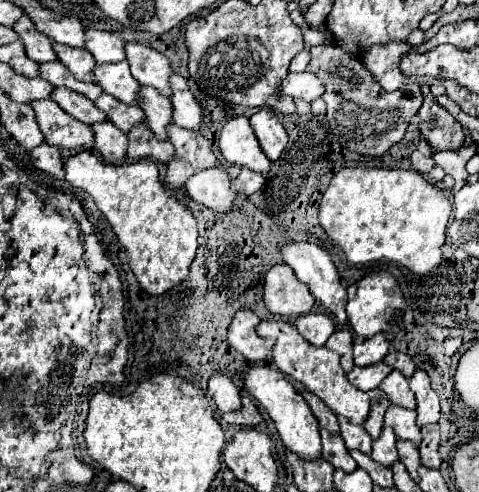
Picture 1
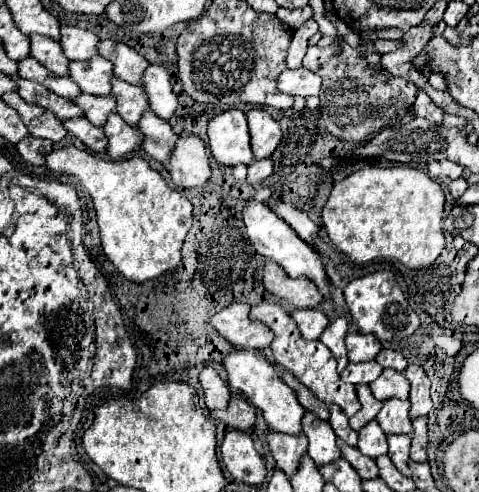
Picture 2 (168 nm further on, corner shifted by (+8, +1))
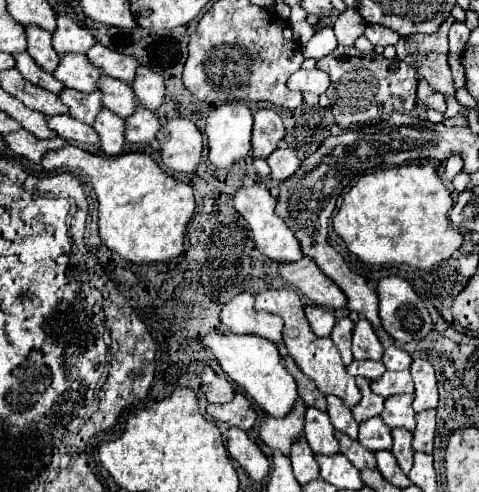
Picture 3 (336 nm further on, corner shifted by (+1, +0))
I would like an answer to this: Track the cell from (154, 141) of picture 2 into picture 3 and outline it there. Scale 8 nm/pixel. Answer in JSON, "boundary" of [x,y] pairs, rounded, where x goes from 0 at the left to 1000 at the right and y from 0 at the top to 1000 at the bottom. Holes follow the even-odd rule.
{"boundary":[[[286,217],[282,234],[273,234],[273,242],[265,242],[261,250],[265,250],[261,278],[269,291],[315,295],[336,262],[332,238],[319,226],[307,226],[303,217]]]}

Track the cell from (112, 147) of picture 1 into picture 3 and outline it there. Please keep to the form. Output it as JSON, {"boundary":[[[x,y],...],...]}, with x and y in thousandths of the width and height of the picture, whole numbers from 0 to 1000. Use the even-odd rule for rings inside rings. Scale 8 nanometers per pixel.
{"boundary":[[[115,234],[102,238],[102,258],[140,287],[161,287],[161,291],[190,291],[190,295],[207,295],[207,274],[198,270],[198,262],[148,234]]]}

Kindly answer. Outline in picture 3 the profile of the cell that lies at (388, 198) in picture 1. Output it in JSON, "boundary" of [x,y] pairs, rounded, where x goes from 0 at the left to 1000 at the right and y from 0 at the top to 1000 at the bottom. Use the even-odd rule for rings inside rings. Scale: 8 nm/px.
{"boundary":[[[837,335],[800,341],[783,352],[758,356],[741,380],[716,400],[716,413],[695,441],[699,474],[720,490],[724,506],[745,518],[762,539],[800,539],[800,535],[850,535],[871,547],[896,547],[921,530],[933,530],[967,494],[967,482],[937,453],[937,429],[946,421],[942,396],[912,360],[912,348],[887,335]]]}

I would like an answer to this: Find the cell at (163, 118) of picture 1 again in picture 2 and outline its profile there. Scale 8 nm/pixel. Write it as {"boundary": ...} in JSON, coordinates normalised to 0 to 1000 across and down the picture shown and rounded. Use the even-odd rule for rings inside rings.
{"boundary":[[[234,159],[234,195],[242,199],[242,232],[271,256],[284,256],[296,228],[309,224],[309,199],[296,175],[276,175],[251,159]]]}

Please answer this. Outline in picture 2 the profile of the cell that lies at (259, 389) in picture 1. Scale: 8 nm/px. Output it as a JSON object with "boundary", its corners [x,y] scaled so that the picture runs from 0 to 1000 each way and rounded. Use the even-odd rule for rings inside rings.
{"boundary":[[[489,707],[480,720],[468,724],[468,748],[476,756],[476,776],[480,785],[489,785],[493,793],[501,793],[518,817],[526,825],[534,825],[539,833],[547,833],[551,854],[559,858],[559,866],[576,878],[593,878],[593,882],[626,882],[630,866],[626,854],[635,846],[635,825],[622,817],[618,797],[597,785],[576,748],[555,732],[555,724],[539,720],[534,711],[518,711],[518,707]]]}

